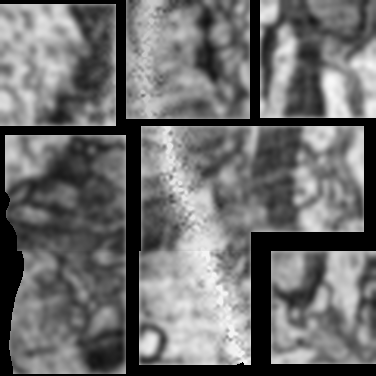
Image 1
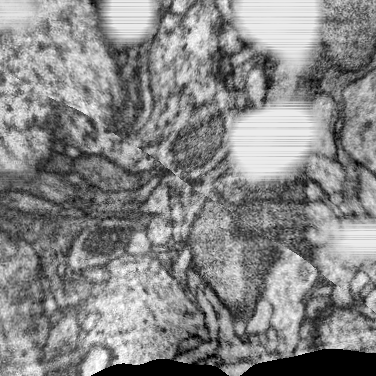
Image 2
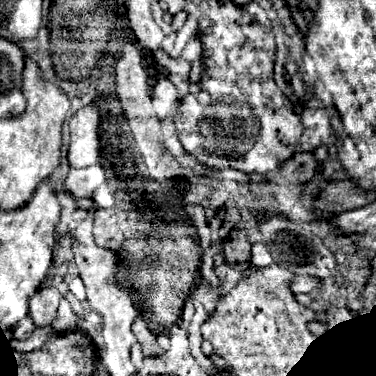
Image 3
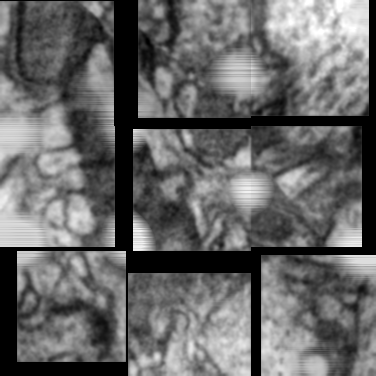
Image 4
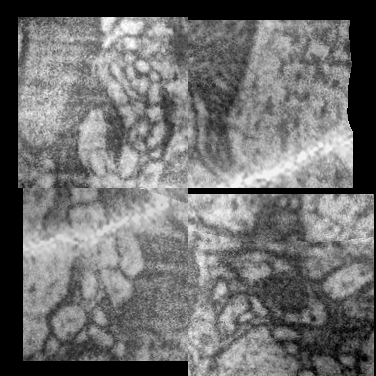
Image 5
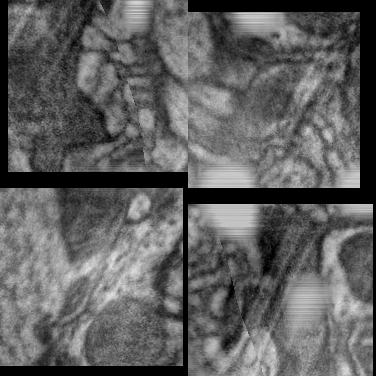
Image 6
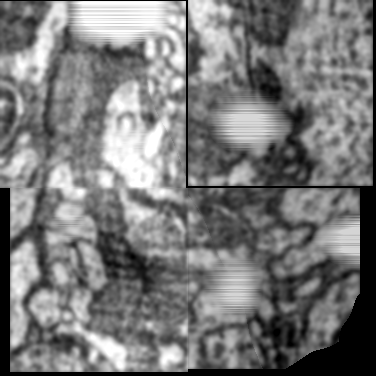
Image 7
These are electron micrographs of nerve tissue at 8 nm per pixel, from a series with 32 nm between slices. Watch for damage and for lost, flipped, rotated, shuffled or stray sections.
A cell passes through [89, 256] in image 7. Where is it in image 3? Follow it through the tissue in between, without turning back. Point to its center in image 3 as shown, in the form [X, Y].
[106, 221]

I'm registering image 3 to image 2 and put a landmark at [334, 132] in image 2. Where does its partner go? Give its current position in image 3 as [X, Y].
[72, 141]

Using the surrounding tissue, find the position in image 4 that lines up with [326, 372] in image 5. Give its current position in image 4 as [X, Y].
[324, 313]

